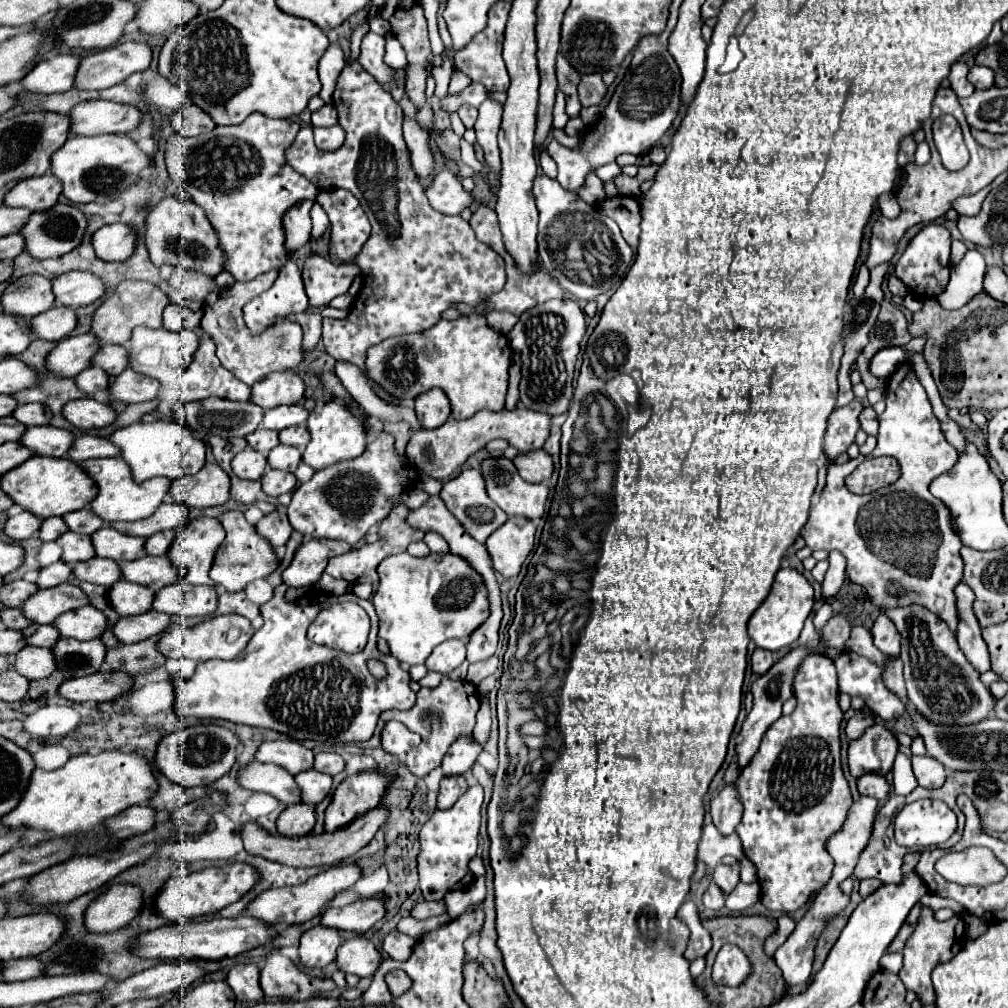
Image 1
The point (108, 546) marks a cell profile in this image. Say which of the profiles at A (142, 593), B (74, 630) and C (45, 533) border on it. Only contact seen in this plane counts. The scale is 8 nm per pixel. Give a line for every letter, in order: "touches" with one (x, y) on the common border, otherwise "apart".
A: apart
B: apart
C: apart

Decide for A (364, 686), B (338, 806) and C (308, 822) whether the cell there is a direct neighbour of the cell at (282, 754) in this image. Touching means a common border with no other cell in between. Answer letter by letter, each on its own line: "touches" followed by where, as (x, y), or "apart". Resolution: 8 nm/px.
A: touches (293, 738)
B: apart
C: apart

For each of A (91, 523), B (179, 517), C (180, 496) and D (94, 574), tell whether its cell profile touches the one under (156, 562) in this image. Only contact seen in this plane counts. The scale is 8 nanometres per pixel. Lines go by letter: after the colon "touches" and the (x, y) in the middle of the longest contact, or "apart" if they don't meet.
A: apart
B: apart
C: apart
D: touches (121, 570)

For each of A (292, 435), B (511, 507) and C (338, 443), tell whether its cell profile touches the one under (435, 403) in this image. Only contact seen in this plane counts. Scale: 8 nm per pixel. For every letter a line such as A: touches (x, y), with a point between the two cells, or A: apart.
A: apart
B: apart
C: apart

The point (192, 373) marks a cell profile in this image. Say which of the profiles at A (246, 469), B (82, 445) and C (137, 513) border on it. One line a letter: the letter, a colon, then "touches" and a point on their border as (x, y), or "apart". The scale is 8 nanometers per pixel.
A: apart
B: apart
C: apart

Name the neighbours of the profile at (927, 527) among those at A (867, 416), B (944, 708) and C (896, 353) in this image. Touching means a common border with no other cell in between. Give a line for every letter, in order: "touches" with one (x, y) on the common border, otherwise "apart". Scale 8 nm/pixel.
A: touches (878, 426)
B: touches (938, 616)
C: touches (897, 369)

